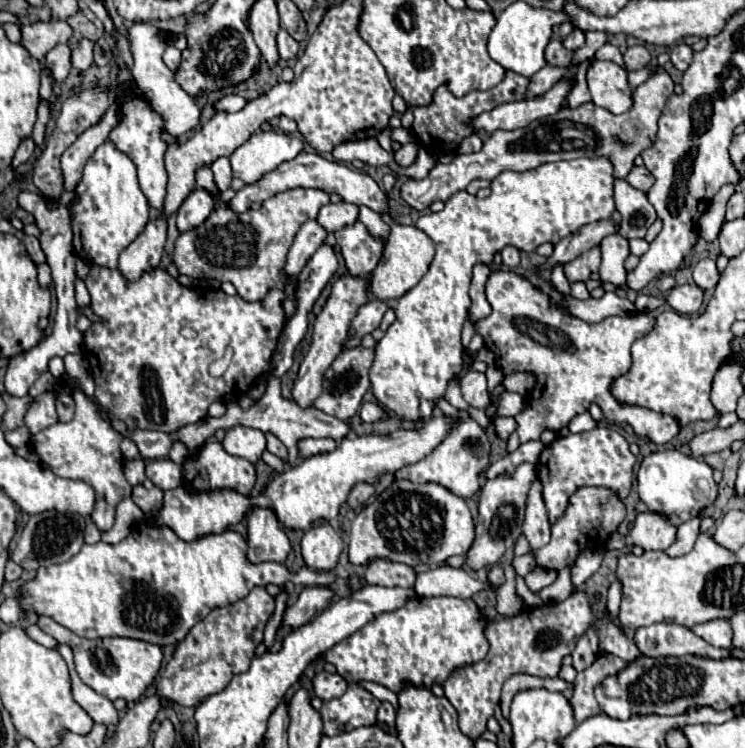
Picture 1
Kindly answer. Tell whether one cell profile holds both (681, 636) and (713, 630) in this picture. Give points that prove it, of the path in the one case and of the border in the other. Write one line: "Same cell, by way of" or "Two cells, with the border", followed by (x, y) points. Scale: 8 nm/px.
Two cells, with the border (692, 629), (693, 633), (696, 633), (701, 639), (713, 645), (713, 647), (730, 650)

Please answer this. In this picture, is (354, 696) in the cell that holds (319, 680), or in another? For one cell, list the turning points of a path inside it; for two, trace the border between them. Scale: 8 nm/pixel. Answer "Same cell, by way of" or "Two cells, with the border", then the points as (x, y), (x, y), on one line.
Two cells, with the border (324, 702), (341, 697), (341, 695), (343, 695), (343, 693), (345, 693), (345, 691), (347, 690), (348, 684)

